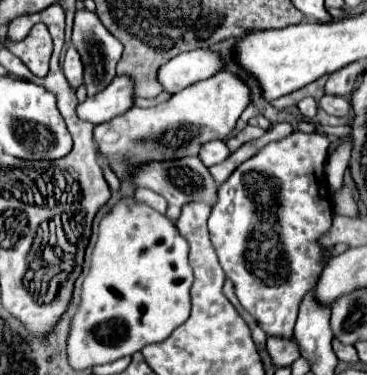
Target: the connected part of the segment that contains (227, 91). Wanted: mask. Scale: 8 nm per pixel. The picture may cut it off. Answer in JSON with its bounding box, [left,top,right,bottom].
[94,73,250,181]

